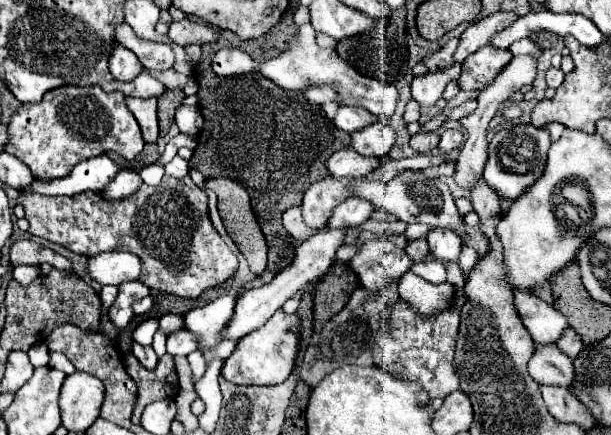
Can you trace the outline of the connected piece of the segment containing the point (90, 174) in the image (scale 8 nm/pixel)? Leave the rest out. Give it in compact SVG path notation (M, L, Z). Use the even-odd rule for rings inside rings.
M100 155L80 161L64 179L34 181L28 191L40 195L76 195L84 191L100 193L120 171L122 167L118 163L114 163L108 155Z

